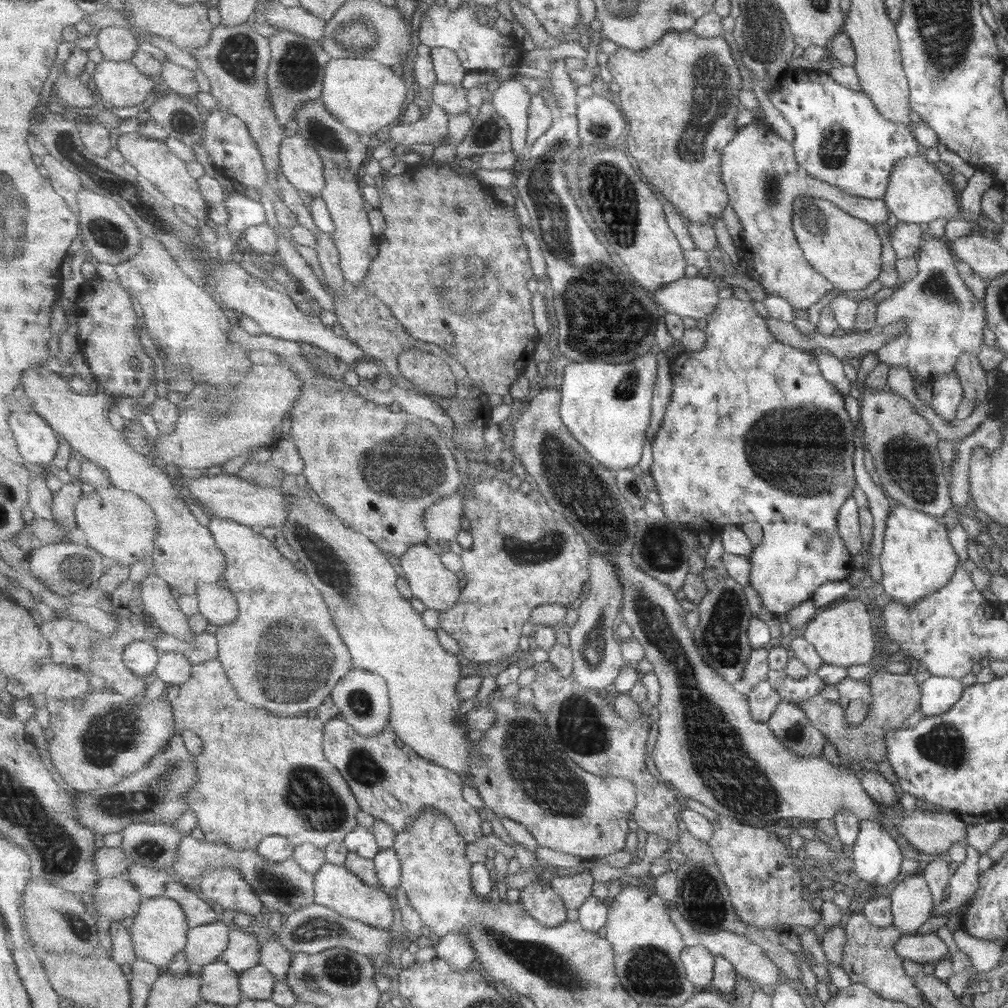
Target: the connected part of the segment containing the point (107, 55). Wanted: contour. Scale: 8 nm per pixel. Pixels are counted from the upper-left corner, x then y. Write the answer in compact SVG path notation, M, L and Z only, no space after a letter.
M109 26L97 32L97 48L104 59L115 62L131 61L139 50L137 36L127 28Z

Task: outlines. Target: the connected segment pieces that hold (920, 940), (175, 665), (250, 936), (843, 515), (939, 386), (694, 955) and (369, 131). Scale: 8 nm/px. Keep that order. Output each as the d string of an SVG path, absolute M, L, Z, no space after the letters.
M933 932L927 934L900 935L894 944L895 954L900 958L907 958L919 965L925 963L935 966L947 952L945 943Z
M163 652L155 676L166 686L185 684L192 677L191 661L183 653Z
M234 928L230 931L230 941L221 960L227 963L233 971L243 973L260 965L261 946L254 933Z
M849 496L839 508L835 518L835 526L849 556L852 558L860 553L862 542L858 526L858 507L852 496Z
M954 371L949 374L935 374L931 382L930 407L943 420L955 418L956 406L962 399L962 388Z
M689 945L682 950L682 961L687 971L689 983L697 990L707 989L711 980L714 958L704 946Z
M337 58L327 64L326 70L323 101L329 112L345 126L356 130L364 138L373 138L381 128L391 127L400 121L410 101L411 90L391 67L367 58Z

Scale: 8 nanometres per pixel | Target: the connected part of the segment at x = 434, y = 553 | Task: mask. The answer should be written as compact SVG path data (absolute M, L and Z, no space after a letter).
M421 543L412 546L400 559L400 565L404 576L410 582L415 598L422 600L428 609L445 612L453 608L462 593L461 580L457 574L448 570L441 561L439 550L431 543Z

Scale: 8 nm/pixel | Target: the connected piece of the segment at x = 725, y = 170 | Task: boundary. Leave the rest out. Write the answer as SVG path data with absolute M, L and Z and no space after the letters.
M752 120L751 123L739 127L733 135L732 141L725 146L720 157L720 178L725 183L728 191L729 206L737 215L742 226L739 249L741 250L740 258L746 264L745 276L754 280L754 283L758 282L761 284L766 296L779 296L779 298L787 301L793 309L807 309L811 304L819 302L825 294L833 289L832 284L825 280L805 260L795 240L791 224L792 202L798 196L810 196L811 198L828 200L837 208L844 210L849 216L860 218L871 226L887 222L888 208L882 200L855 197L809 176L805 169L801 168L794 160L794 153L790 144L778 137L771 128L759 120Z

